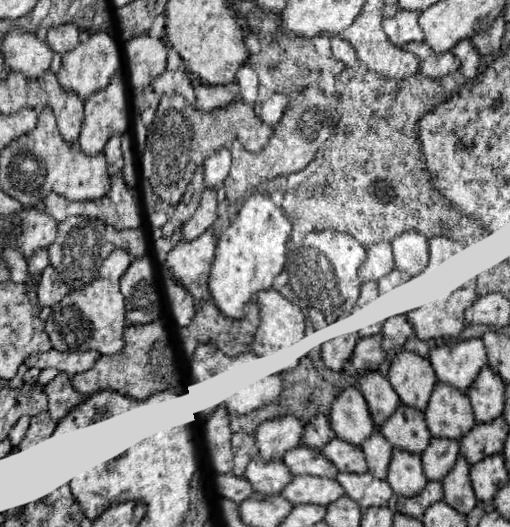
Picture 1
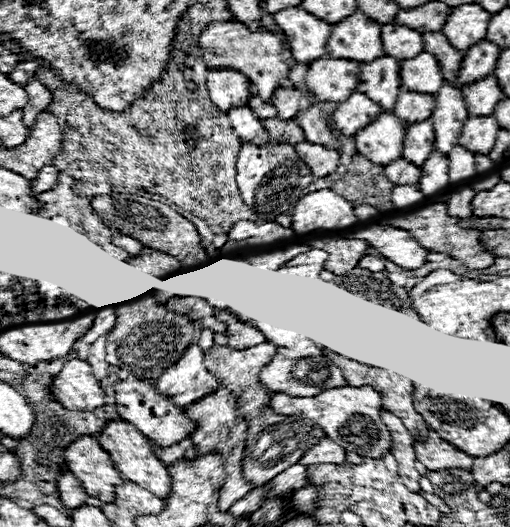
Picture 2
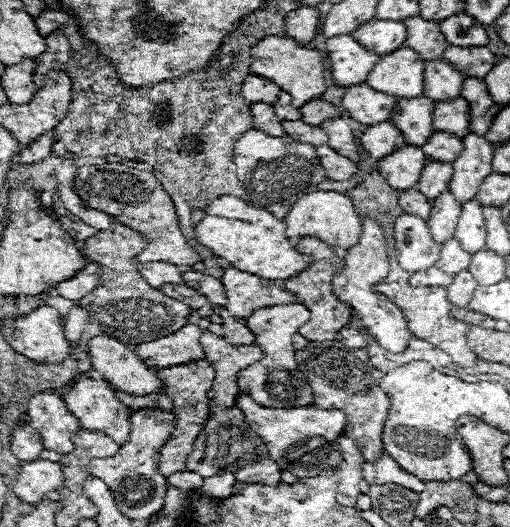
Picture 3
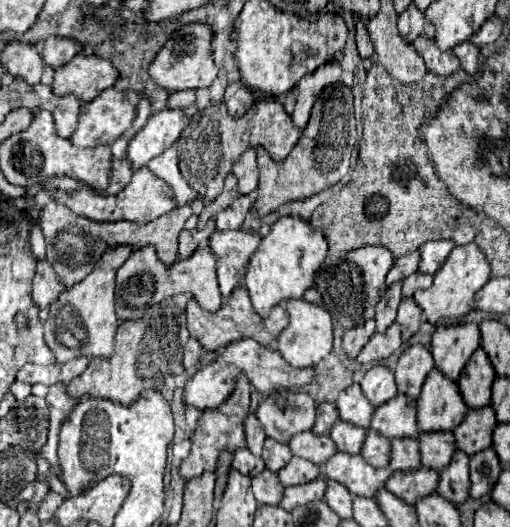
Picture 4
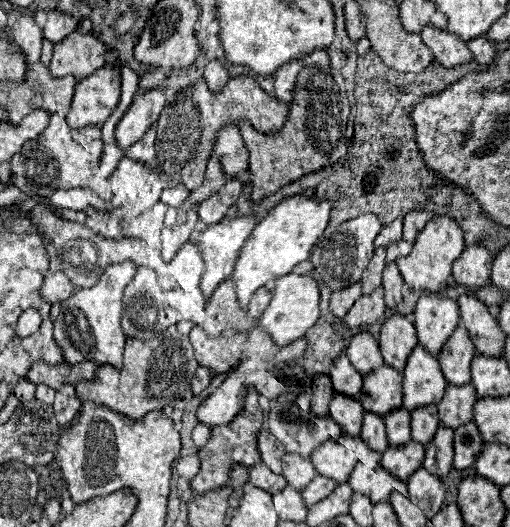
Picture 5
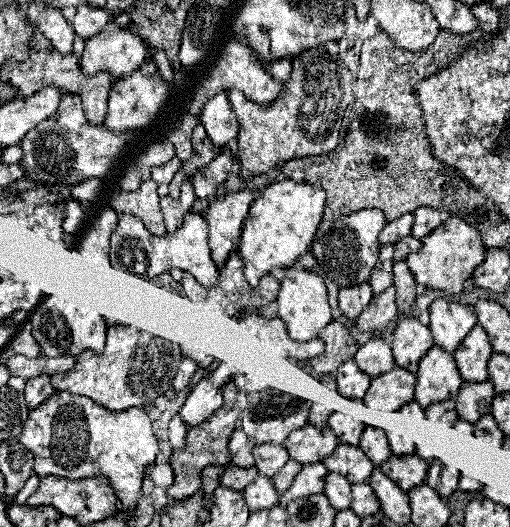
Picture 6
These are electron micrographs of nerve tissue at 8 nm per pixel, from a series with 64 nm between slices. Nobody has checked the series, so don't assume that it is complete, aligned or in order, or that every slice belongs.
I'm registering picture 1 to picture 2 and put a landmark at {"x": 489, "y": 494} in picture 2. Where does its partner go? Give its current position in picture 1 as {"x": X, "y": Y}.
{"x": 16, "y": 429}

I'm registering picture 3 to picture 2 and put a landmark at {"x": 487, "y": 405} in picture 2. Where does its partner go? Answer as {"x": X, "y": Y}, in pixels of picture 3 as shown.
{"x": 457, "y": 443}

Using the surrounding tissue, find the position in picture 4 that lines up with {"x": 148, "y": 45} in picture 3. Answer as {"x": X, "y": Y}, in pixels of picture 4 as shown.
{"x": 465, "y": 149}

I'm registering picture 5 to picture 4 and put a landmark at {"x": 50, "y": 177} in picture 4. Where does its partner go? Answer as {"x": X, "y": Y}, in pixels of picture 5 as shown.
{"x": 60, "y": 190}

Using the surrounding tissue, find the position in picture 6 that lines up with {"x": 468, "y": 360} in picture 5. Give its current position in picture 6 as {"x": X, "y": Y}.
{"x": 487, "y": 358}

